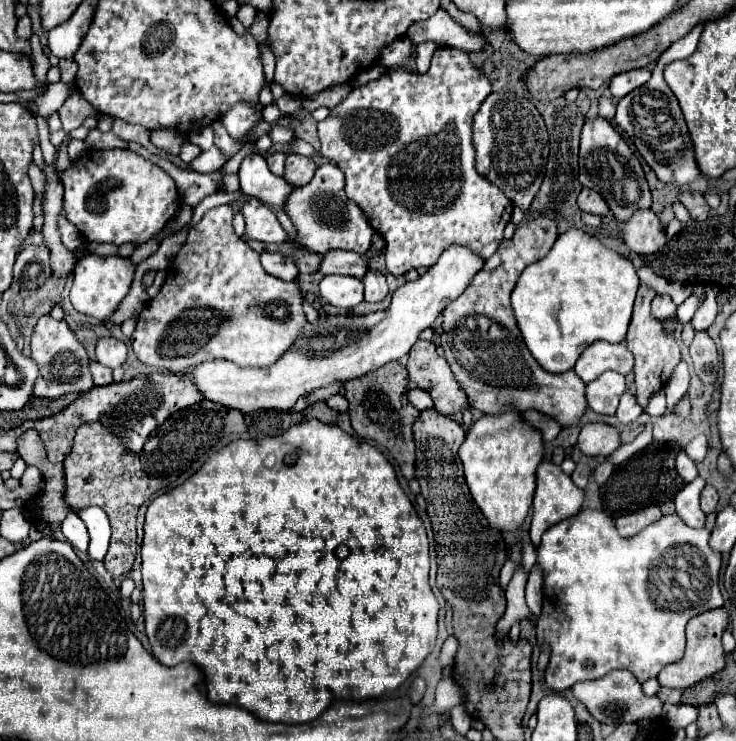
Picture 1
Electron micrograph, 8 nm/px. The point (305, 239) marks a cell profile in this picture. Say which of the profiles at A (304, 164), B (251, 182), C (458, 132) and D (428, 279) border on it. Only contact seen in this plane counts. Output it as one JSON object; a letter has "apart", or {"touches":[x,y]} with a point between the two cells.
{"A":{"touches":[309,181]},"B":{"touches":[286,198]},"C":{"touches":[354,201]},"D":"apart"}

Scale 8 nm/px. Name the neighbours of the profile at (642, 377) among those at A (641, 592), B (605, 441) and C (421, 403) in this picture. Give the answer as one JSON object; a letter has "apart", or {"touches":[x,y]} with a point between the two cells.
{"A":"apart","B":"apart","C":"apart"}

